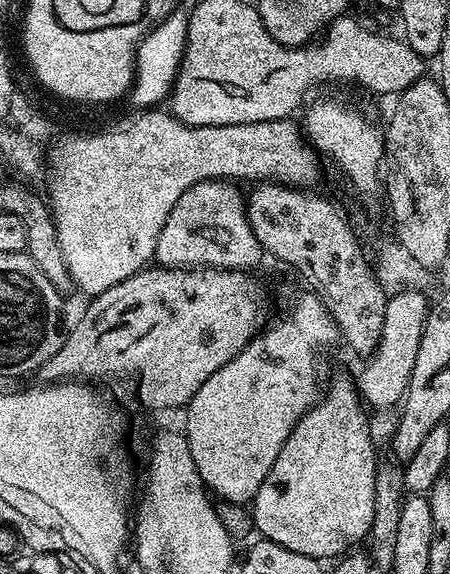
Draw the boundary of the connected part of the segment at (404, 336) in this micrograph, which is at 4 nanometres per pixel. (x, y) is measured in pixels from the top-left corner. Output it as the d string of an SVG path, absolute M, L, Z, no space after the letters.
M404 288L388 297L384 310L383 331L377 343L376 350L368 360L355 386L360 397L377 408L387 408L398 405L404 397L410 376L414 370L415 357L418 354L419 342L422 340L422 330L428 316L429 301L417 290Z

